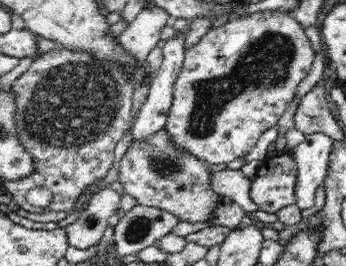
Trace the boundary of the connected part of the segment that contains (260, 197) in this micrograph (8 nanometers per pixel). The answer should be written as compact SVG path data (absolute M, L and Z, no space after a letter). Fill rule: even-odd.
M289 152L267 154L252 181L251 201L259 210L275 214L279 209L295 204L297 164Z

